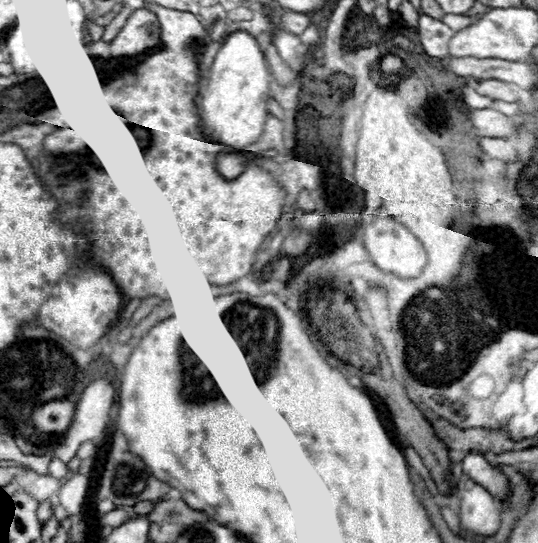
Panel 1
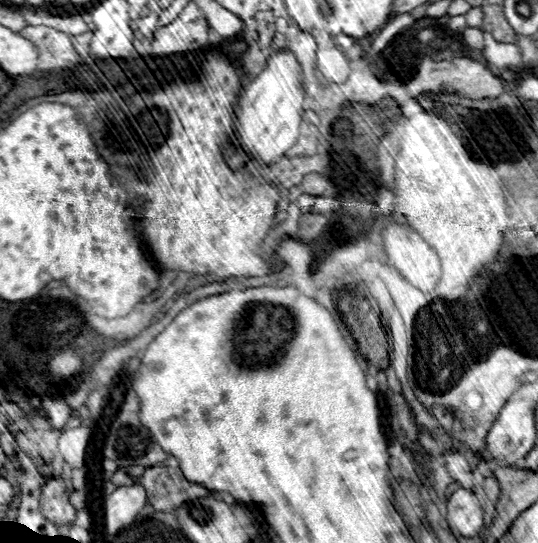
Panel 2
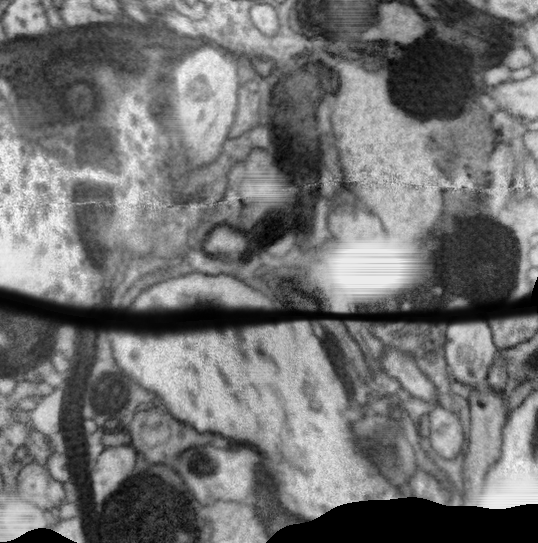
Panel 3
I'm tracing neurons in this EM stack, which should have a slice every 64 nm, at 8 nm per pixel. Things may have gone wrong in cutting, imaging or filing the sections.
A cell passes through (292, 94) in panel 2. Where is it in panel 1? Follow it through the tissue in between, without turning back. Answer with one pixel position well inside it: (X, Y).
(233, 109)

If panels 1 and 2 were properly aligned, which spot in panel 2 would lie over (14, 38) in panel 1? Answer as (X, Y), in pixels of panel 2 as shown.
(104, 10)

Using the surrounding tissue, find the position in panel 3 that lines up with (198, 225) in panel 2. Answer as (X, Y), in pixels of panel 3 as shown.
(140, 209)

